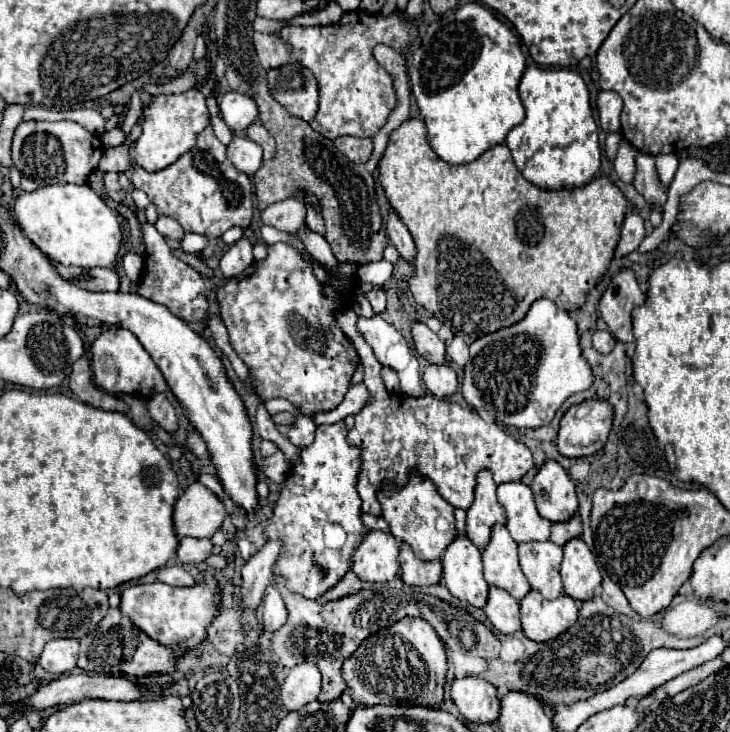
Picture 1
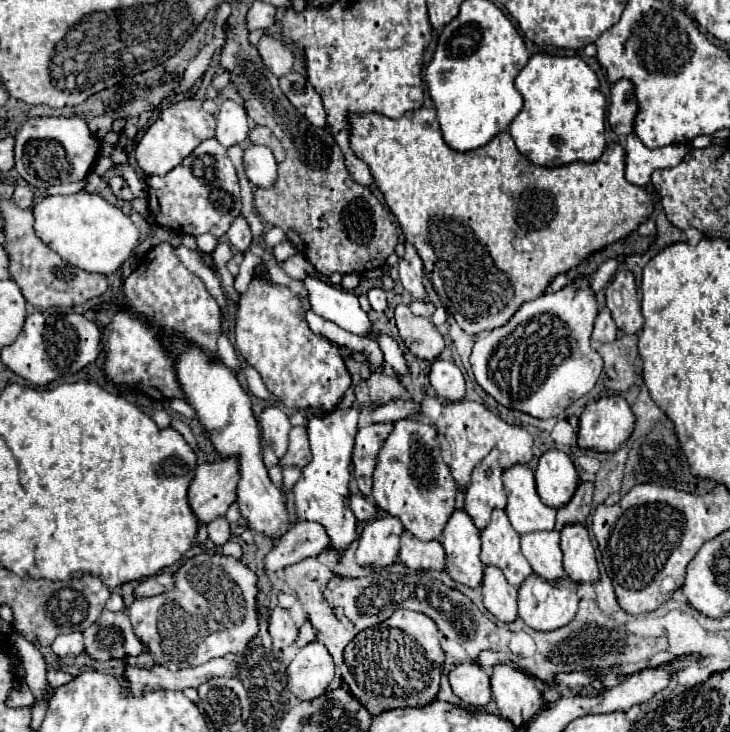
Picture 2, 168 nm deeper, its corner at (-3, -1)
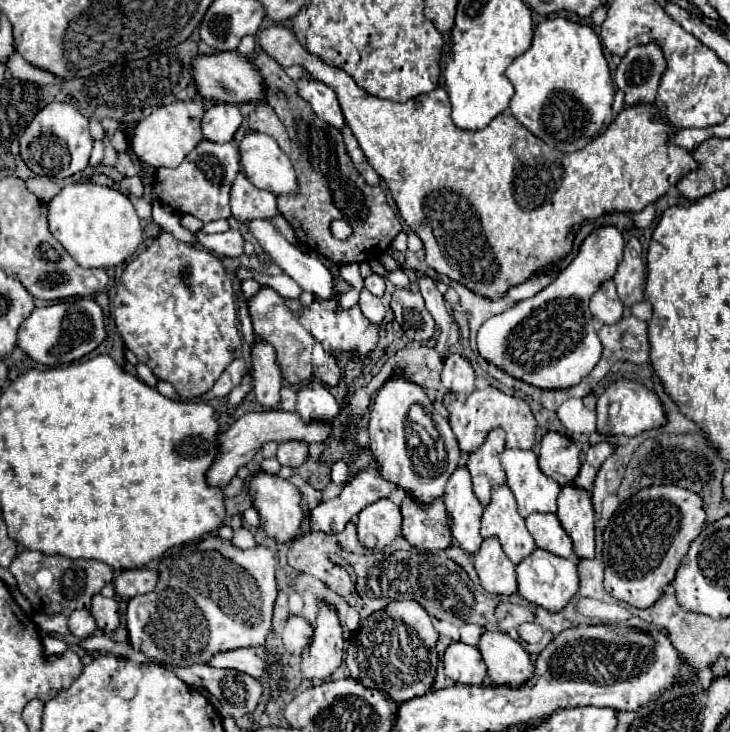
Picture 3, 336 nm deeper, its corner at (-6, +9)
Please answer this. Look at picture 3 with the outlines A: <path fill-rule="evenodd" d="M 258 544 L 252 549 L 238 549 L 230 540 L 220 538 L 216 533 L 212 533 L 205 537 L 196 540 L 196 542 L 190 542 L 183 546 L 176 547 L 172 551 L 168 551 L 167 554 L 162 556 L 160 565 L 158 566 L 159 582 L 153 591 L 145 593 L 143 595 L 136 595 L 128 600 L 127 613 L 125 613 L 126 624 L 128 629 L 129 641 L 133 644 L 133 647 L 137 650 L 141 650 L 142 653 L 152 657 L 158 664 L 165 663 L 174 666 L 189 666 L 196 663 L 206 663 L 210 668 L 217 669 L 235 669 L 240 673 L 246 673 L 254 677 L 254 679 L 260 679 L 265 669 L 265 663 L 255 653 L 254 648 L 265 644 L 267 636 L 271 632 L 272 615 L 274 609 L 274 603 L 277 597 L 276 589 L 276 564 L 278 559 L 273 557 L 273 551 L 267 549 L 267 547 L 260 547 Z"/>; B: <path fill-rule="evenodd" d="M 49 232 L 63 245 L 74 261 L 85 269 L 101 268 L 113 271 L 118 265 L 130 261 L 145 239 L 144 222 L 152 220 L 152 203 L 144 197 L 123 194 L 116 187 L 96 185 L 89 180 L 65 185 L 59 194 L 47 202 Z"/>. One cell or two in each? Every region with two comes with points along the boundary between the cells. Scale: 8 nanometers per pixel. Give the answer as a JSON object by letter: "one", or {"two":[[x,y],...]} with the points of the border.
{"A":{"two":[[253,648],[230,648],[216,652],[205,662]]},"B":{"two":[[128,196],[128,200],[136,214],[144,221]]}}

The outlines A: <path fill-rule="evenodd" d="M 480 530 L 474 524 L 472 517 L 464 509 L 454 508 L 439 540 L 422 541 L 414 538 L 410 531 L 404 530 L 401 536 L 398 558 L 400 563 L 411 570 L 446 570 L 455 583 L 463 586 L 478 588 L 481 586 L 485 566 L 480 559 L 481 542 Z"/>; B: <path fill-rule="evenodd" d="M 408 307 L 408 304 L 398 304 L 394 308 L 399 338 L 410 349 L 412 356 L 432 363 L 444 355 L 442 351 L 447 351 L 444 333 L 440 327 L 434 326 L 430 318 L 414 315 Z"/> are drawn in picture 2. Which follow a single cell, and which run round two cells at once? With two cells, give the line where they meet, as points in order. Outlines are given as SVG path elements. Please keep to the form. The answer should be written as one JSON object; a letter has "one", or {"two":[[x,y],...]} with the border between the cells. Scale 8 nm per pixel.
{"A":{"two":[[439,539],[445,553],[445,569]]},"B":"one"}

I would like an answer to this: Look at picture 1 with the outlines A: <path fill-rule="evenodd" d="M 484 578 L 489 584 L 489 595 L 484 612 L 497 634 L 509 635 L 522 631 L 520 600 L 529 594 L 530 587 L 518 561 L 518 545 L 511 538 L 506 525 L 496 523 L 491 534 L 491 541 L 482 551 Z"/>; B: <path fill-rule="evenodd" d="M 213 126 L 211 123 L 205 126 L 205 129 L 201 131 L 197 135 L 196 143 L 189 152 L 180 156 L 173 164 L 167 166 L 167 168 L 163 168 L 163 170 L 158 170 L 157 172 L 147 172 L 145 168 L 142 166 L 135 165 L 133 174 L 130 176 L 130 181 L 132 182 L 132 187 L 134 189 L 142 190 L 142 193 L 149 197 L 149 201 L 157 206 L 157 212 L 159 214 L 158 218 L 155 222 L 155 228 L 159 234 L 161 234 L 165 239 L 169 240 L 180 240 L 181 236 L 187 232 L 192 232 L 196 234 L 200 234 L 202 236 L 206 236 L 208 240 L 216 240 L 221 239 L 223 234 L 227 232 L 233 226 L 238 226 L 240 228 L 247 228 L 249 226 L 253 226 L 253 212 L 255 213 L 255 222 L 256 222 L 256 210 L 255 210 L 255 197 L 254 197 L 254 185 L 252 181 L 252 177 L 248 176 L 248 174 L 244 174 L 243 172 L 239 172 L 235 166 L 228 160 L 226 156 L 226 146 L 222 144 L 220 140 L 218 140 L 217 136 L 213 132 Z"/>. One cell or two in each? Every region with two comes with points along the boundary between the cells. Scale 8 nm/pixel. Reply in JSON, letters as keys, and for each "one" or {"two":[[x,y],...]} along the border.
{"A":{"two":[[490,587],[501,587],[519,601]]},"B":{"two":[[159,215],[162,213],[172,217],[185,232]]}}

